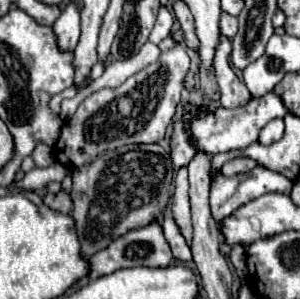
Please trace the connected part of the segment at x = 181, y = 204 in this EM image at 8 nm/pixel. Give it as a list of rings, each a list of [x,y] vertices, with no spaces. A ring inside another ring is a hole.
[[[181,169],[175,179],[175,195],[173,195],[173,217],[181,227],[181,233],[191,243],[191,209],[189,209],[189,179],[187,169]]]

